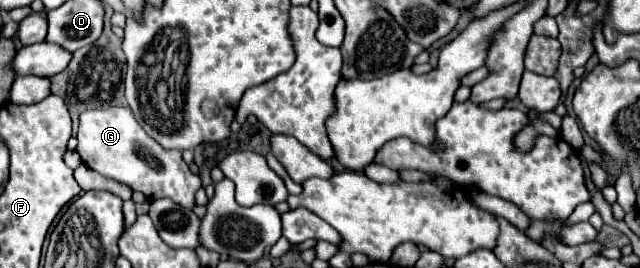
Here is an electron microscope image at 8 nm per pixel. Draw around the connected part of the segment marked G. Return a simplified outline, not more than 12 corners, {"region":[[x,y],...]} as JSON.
{"region":[[130,108],[84,110],[76,150],[88,168],[192,208],[202,186]]}

